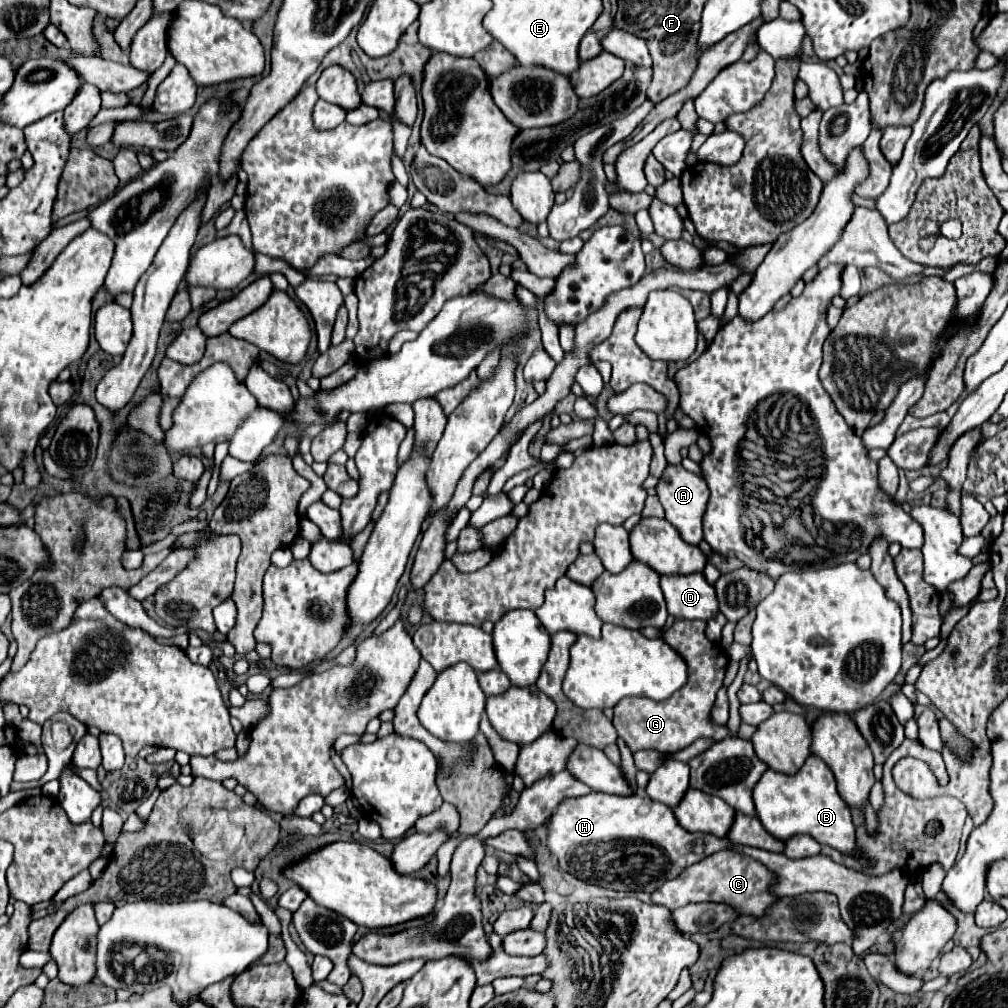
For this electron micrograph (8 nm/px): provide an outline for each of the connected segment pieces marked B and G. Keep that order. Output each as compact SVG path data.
M809 755L795 775L783 775L767 769L753 789L753 803L757 819L773 837L785 841L795 833L805 833L821 845L829 845L841 853L857 853L851 811L835 789L831 769L817 755Z
M679 619L669 629L661 633L661 629L645 627L641 629L645 637L659 637L667 645L671 645L687 663L687 683L683 685L683 691L675 691L671 699L665 701L651 701L651 699L621 699L615 707L613 727L617 729L617 735L625 739L631 751L639 749L655 749L659 753L675 753L685 747L689 747L699 737L707 737L713 741L721 741L725 737L731 737L731 731L727 725L715 725L711 719L711 707L715 703L715 695L723 685L725 669L727 669L727 655L717 645L711 643L705 637L705 621L689 621Z

